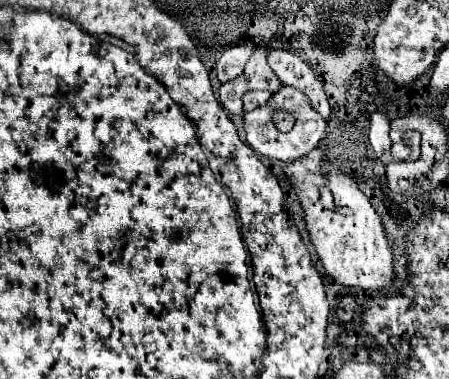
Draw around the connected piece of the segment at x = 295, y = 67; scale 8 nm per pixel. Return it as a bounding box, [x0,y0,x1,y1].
[267,49,331,117]

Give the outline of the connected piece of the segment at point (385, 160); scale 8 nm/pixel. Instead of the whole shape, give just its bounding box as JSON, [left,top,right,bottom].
[369,113,395,165]

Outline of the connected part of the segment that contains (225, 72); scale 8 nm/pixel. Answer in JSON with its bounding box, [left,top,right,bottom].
[217,41,257,84]

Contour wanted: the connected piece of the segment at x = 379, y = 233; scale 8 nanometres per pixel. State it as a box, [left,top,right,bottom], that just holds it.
[285,149,395,291]

